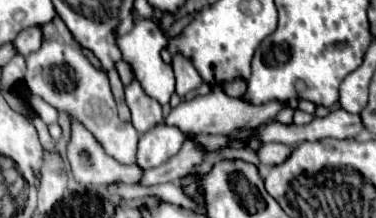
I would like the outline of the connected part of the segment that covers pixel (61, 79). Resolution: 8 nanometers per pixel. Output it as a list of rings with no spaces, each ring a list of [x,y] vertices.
[[[55,17],[49,25],[41,27],[43,31],[43,45],[39,51],[27,57],[27,87],[45,99],[55,109],[65,111],[67,115],[81,121],[95,137],[101,141],[103,149],[121,163],[135,163],[137,139],[139,133],[133,129],[131,123],[123,123],[117,117],[115,99],[109,89],[109,79],[105,71],[97,71],[79,51],[79,43],[73,39],[65,23]]]

